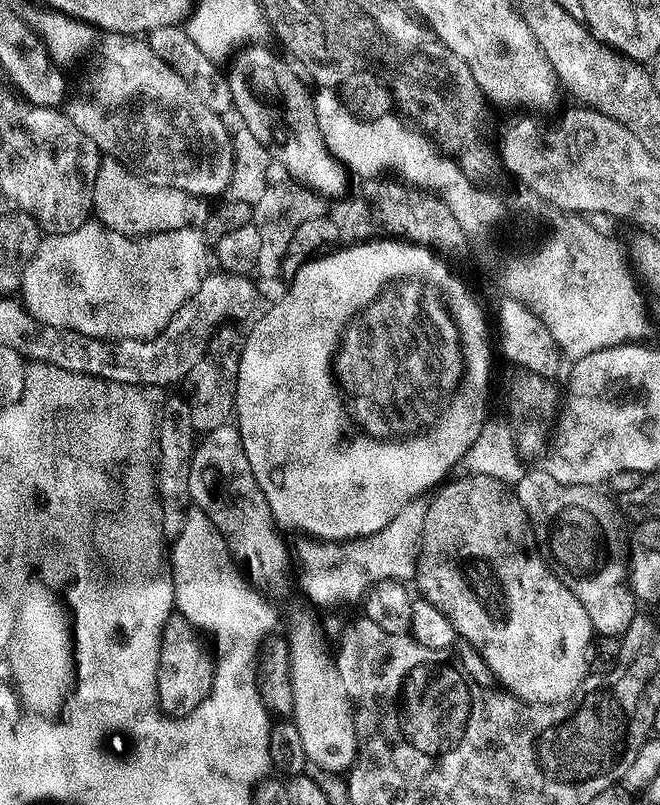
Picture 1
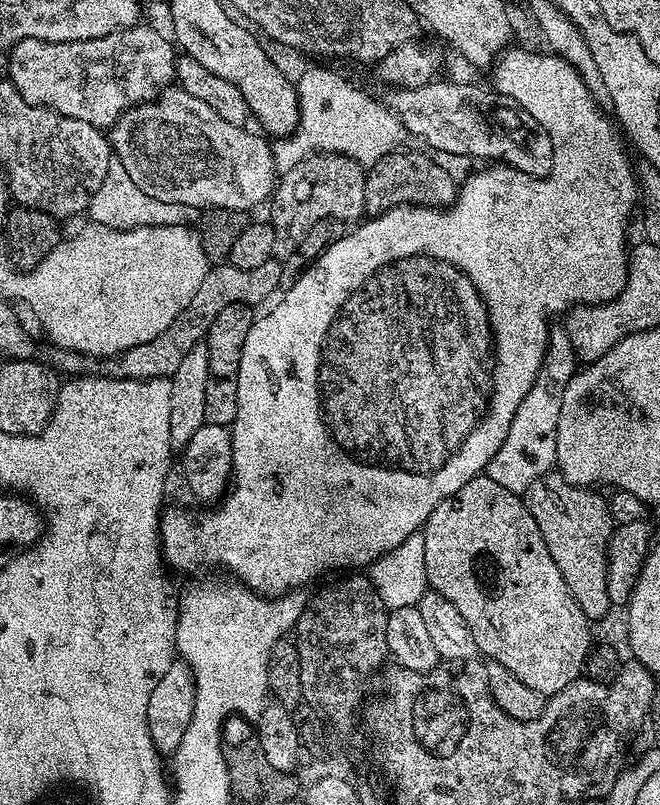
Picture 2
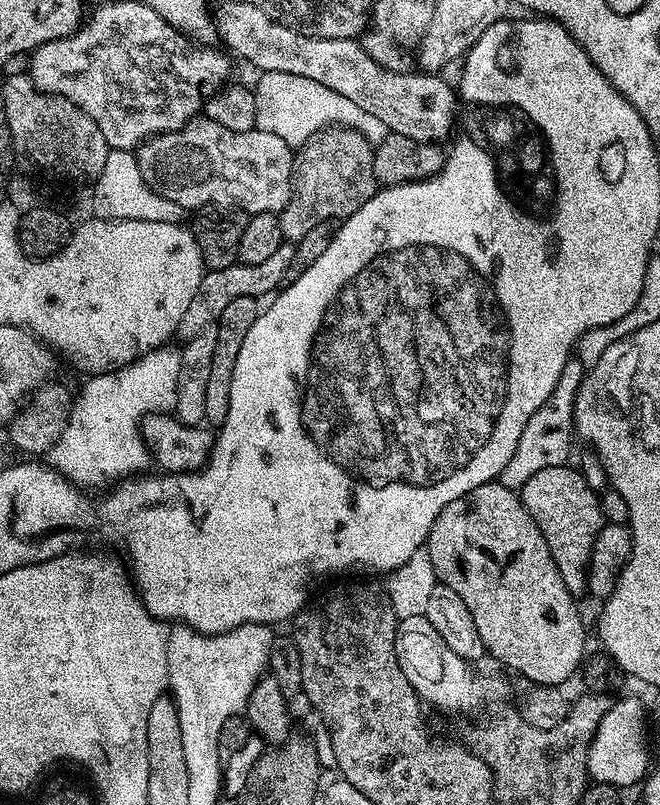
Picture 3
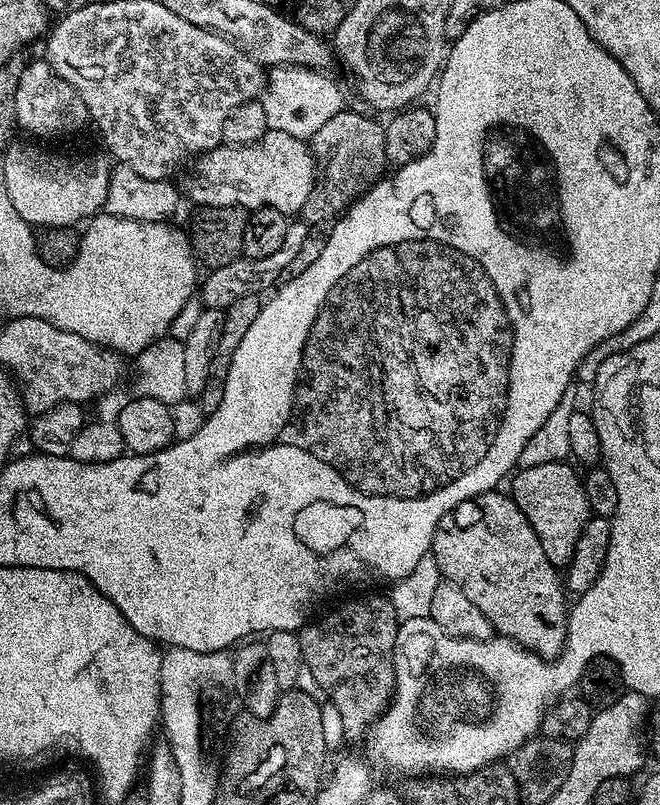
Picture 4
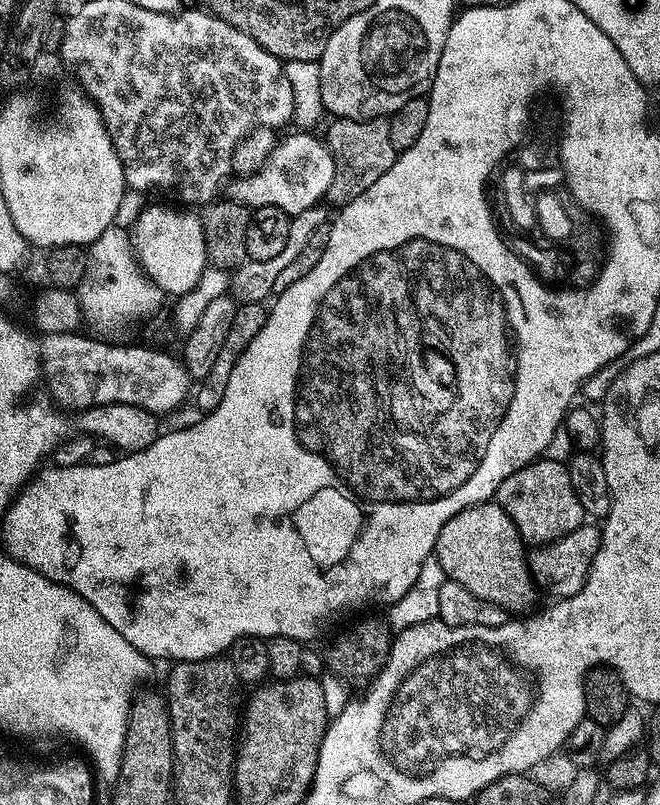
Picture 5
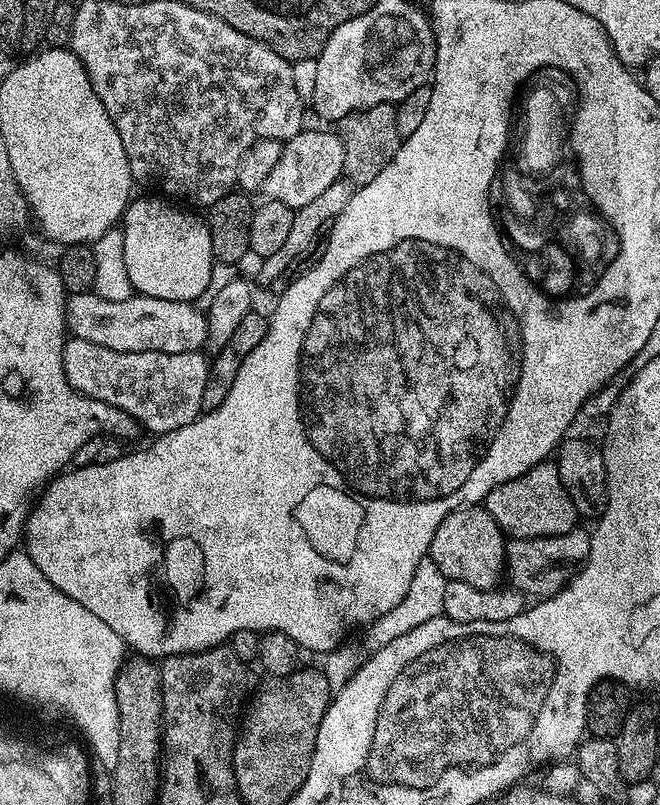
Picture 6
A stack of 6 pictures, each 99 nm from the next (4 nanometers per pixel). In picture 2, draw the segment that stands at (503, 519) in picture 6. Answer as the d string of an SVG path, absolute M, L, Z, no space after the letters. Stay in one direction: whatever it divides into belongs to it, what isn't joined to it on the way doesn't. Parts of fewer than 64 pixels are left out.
M549 474L538 478L526 493L528 509L534 514L534 522L538 522L538 530L542 530L546 550L550 550L554 566L558 566L558 574L562 574L582 614L592 622L602 619L614 604L608 592L608 541L614 523L609 501L596 492L599 491L572 484L559 474Z

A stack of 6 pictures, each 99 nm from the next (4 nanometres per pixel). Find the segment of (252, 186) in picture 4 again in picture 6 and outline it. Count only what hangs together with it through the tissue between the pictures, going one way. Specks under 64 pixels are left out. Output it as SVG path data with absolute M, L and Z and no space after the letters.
M301 130L297 136L284 144L282 154L278 158L278 166L266 178L263 191L273 200L281 200L293 210L306 206L313 198L318 198L330 182L341 179L344 170L344 143L335 131L308 132Z

